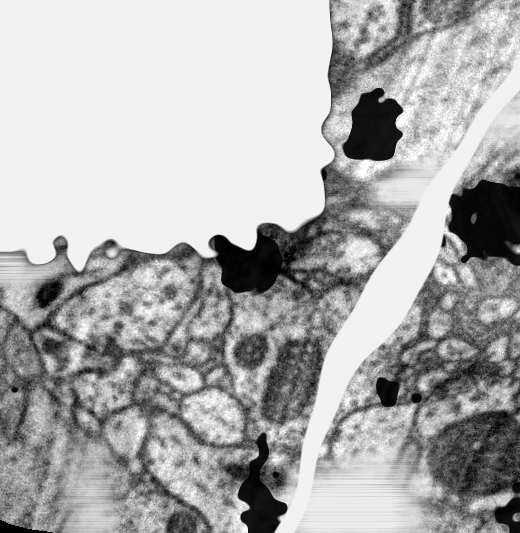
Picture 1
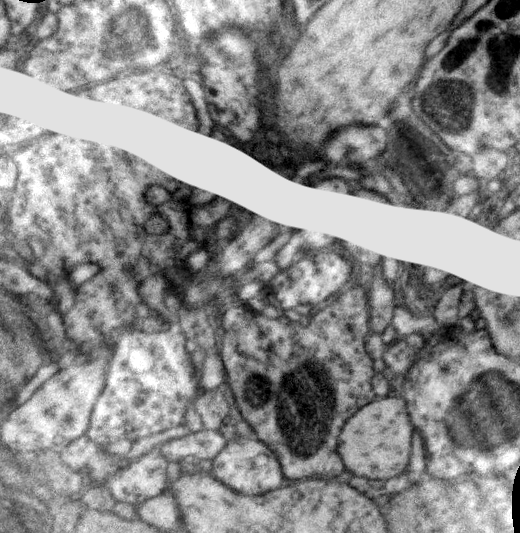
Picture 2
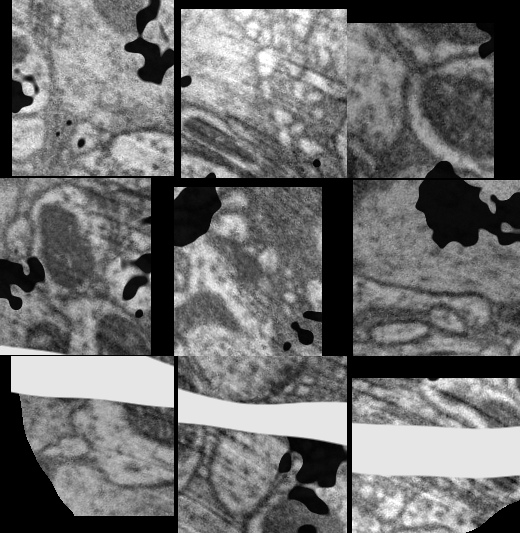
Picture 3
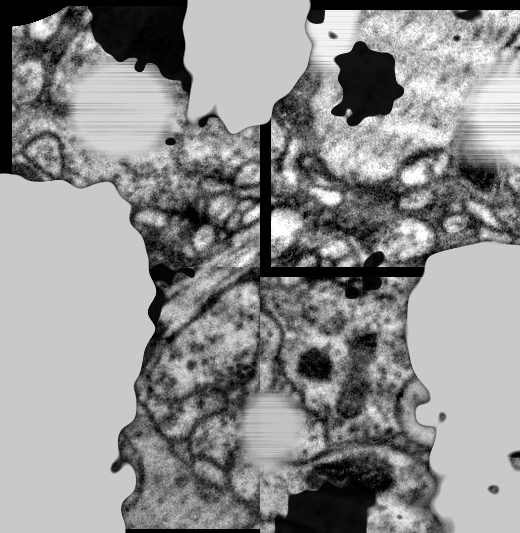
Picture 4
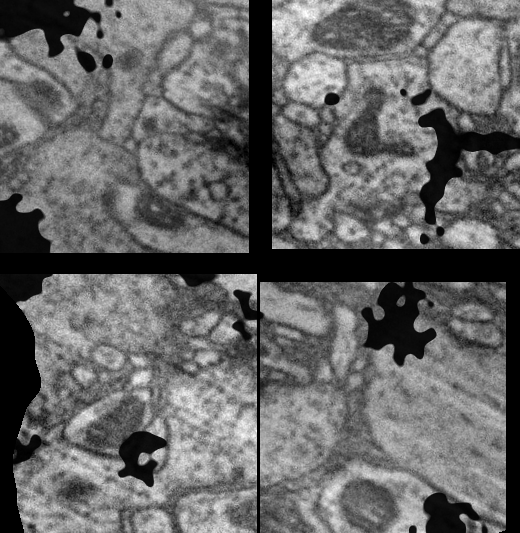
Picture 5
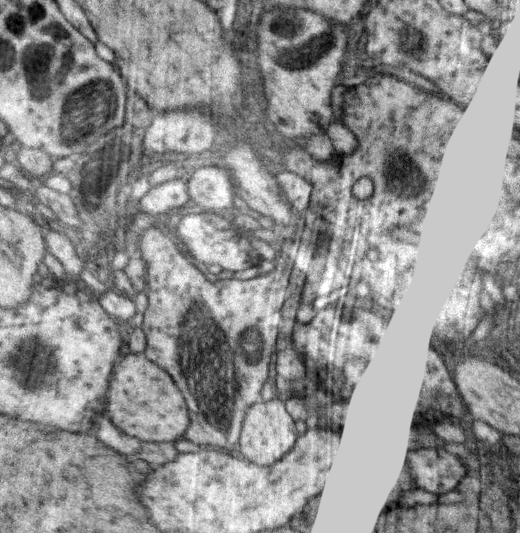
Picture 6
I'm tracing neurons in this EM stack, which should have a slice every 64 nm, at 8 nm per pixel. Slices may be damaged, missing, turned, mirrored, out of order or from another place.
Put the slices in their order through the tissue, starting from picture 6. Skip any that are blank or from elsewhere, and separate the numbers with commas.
6, 2, 1, 4, 5, 3

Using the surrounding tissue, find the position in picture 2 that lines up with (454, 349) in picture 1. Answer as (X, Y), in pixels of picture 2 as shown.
(408, 326)

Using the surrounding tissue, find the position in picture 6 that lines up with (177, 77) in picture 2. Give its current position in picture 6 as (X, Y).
(360, 84)

